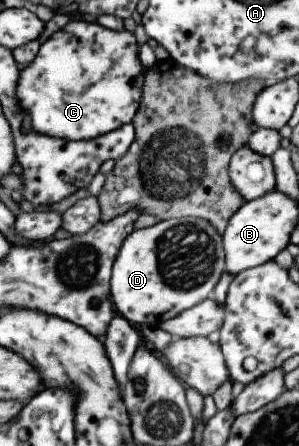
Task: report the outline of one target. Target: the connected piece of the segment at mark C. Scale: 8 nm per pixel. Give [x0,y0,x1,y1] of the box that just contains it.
[17,21,145,140]

